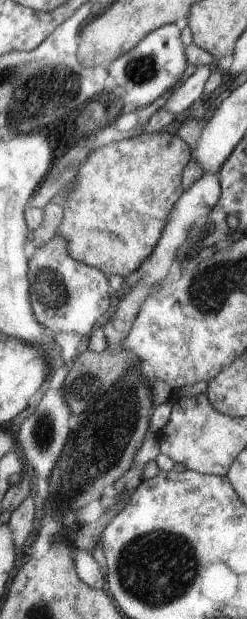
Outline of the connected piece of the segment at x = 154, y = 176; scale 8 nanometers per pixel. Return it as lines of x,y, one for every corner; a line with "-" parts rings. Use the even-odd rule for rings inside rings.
168,132
140,133
94,150
78,167
74,186
64,192
66,202
62,206
64,220
56,230
56,236
66,236
71,254
79,262
102,269
111,276
126,277
139,270
143,260
158,246
166,230
167,220
182,198
180,174
190,160
188,144

